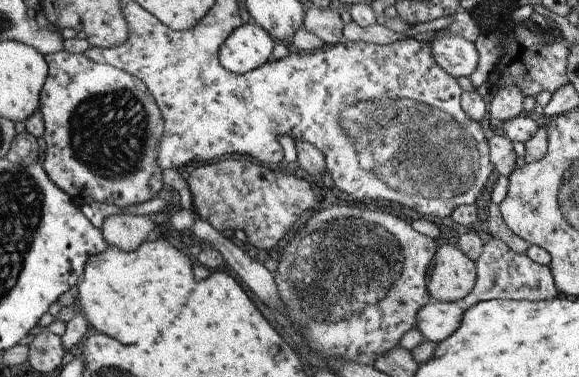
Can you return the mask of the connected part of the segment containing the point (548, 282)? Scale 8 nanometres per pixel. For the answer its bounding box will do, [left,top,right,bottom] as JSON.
[460,238,559,309]

